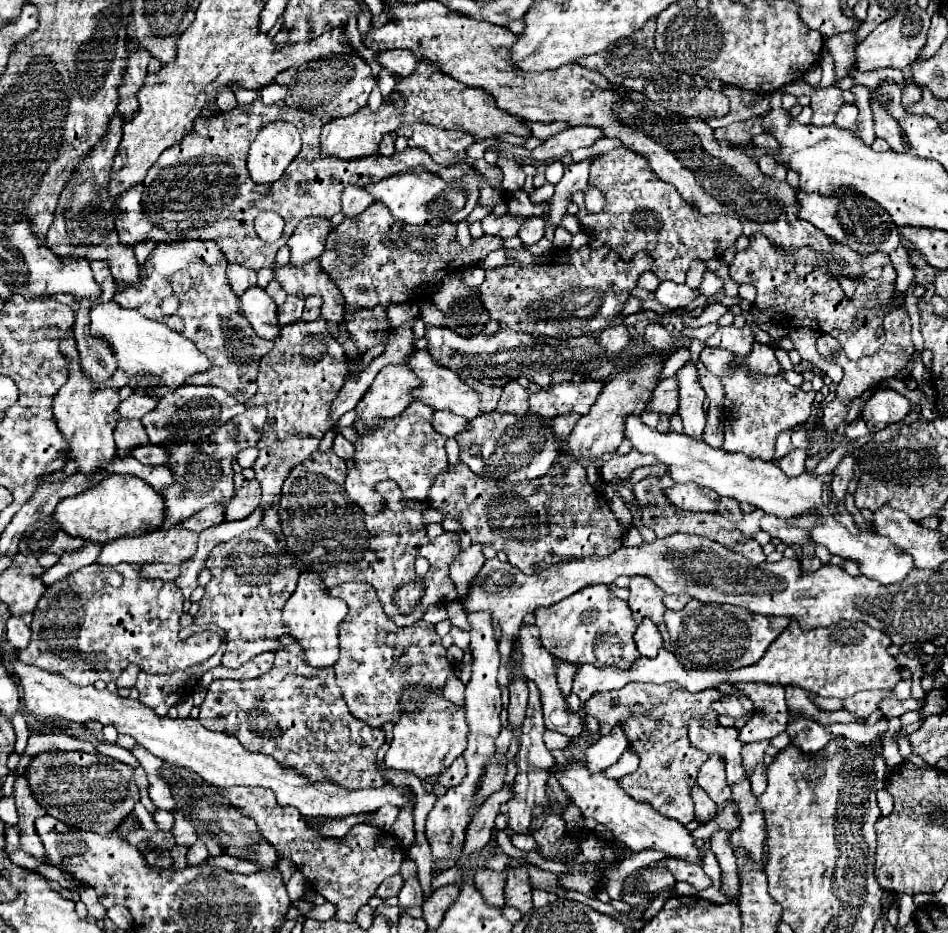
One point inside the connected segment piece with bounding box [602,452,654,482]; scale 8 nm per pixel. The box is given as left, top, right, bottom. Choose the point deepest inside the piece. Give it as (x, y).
(620, 466)

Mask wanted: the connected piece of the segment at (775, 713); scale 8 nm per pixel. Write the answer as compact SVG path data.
M734 684L744 690L754 702L754 714L738 732L742 742L772 740L788 726L788 706L784 700L784 686L768 684Z

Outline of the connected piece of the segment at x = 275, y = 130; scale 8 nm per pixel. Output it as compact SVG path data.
M272 122L260 130L248 152L248 172L258 184L274 182L300 152L300 134L290 122Z

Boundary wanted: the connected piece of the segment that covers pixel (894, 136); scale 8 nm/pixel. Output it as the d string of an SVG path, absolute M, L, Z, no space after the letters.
M872 98L872 110L874 110L874 126L876 126L876 136L886 140L890 144L892 150L896 152L906 152L902 134L900 134L900 126L896 126L896 120L888 114L884 114L880 110L880 106L876 106L876 98Z

